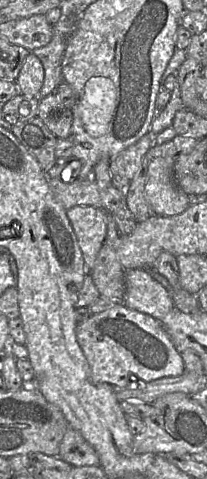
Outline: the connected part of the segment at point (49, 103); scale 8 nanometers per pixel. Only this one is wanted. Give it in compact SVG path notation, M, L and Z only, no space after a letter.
M54 93L39 101L38 116L58 139L71 137L73 113Z

